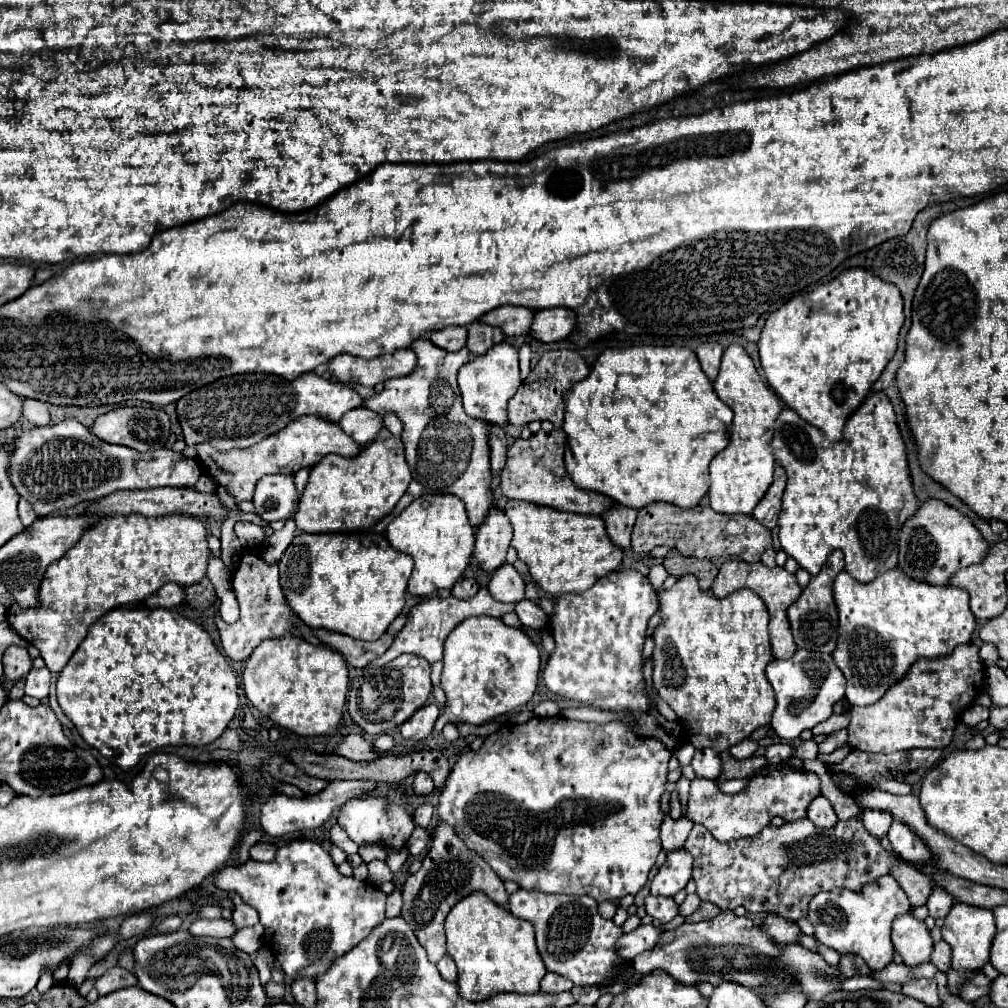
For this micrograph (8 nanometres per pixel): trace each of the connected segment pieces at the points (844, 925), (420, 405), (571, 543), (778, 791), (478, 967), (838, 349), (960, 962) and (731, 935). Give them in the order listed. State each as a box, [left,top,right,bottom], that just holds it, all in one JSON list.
[[808,876,910,970],[366,338,492,534],[504,500,622,596],[688,764,822,842],[446,894,546,1002],[758,268,904,440],[942,902,996,996],[634,912,844,1000]]

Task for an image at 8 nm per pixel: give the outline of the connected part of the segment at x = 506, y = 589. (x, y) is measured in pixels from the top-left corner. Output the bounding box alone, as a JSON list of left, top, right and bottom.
[488,564,526,602]

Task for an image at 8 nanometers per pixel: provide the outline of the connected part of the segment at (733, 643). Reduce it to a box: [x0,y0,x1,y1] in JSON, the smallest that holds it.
[652,576,776,752]

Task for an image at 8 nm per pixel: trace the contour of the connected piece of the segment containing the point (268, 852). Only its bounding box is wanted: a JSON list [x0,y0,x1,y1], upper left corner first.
[250,842,278,862]

